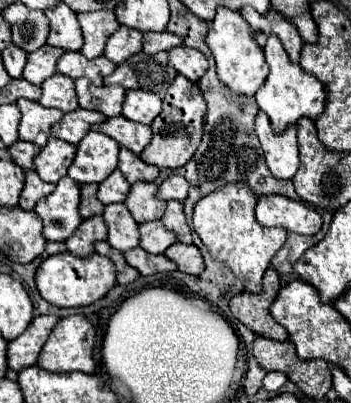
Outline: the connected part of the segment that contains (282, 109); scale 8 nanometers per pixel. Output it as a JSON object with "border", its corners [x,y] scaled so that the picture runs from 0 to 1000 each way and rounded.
{"border":[[[781,82],[764,92],[752,136],[769,161],[769,181],[758,191],[758,206],[746,211],[746,221],[735,221],[735,231],[724,241],[729,241],[735,266],[769,290],[775,320],[786,330],[803,330],[821,310],[843,305],[855,290],[900,295],[917,280],[923,246],[929,246],[917,206],[895,186],[872,181],[849,156],[826,151],[821,132],[803,122],[803,107],[792,102],[792,92],[781,92]]]}

